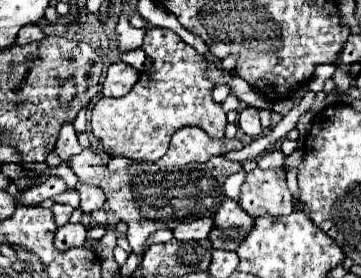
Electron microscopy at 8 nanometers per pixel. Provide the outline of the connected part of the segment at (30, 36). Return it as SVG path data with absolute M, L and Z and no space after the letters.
M31 24L29 28L21 28L21 36L17 36L17 42L19 42L19 44L31 44L31 42L43 40L45 36L47 36L47 34L43 32L41 26Z

